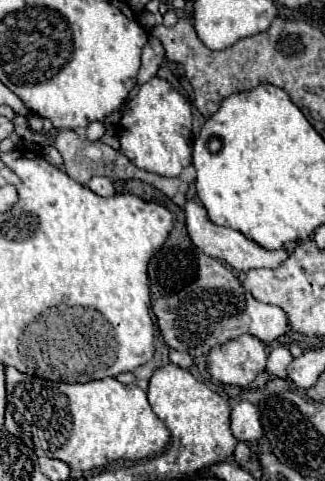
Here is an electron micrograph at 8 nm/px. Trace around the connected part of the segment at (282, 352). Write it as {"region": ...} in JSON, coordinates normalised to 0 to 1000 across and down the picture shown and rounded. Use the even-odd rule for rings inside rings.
{"region":[[[849,719],[831,736],[825,736],[825,757],[818,765],[849,778],[855,786],[880,786],[880,761],[898,753],[898,736],[886,732],[886,723],[874,719]]]}

